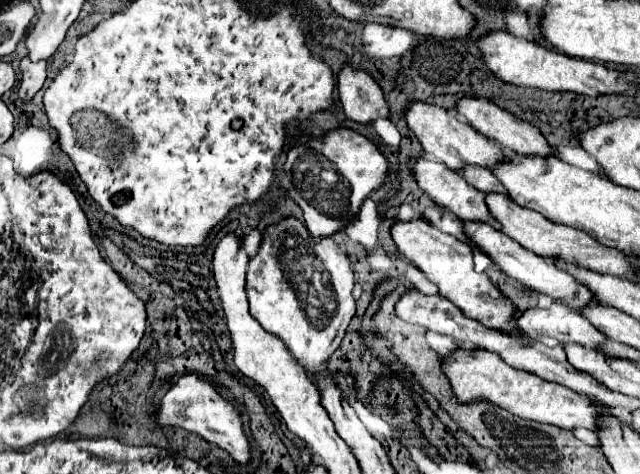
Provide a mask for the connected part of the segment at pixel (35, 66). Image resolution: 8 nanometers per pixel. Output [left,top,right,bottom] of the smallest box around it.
[19,57,47,99]

